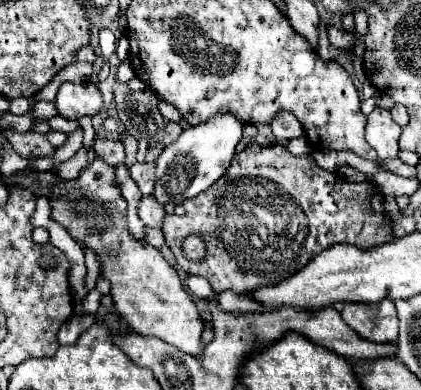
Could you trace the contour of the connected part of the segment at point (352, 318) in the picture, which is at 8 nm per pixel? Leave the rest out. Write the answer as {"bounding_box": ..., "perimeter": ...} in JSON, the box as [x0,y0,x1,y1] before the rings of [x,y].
{"bounding_box":[341,298,399,344],"perimeter":[[[391,298],[377,304],[351,304],[347,302],[341,312],[347,326],[351,326],[361,338],[377,344],[397,342],[399,320]]]}

